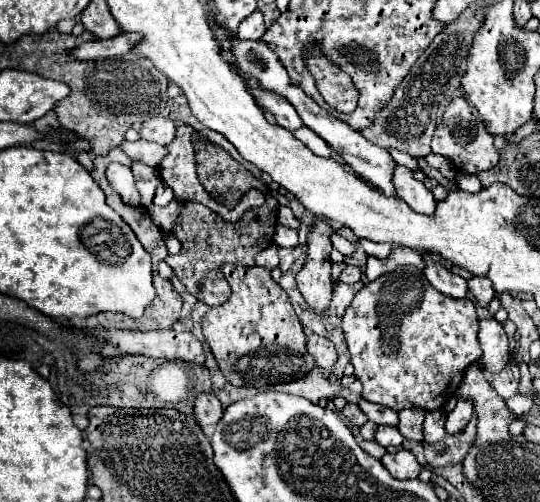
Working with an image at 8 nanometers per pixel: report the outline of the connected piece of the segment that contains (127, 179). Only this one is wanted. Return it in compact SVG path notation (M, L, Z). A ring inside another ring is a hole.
M111 163L105 171L107 175L107 181L109 185L123 197L125 203L137 207L141 205L141 199L137 195L137 187L135 187L135 179L133 179L133 173L129 167L121 165L121 163Z

